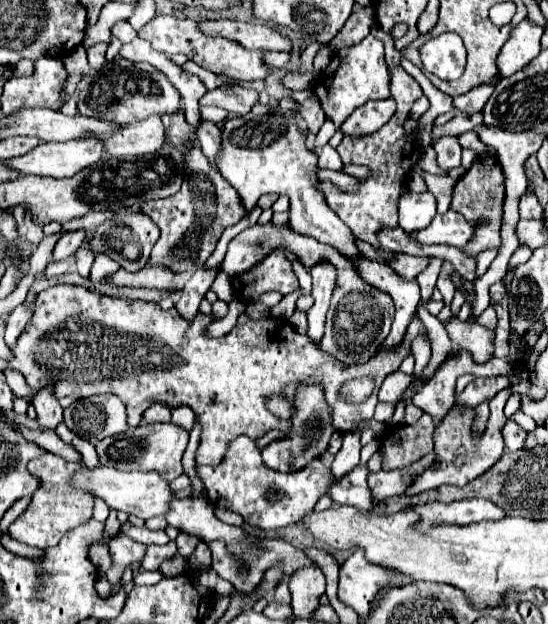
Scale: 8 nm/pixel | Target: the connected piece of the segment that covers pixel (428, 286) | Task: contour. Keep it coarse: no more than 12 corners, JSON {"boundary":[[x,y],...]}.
{"boundary":[[432,258],[416,278],[422,301],[431,299],[443,260]]}

